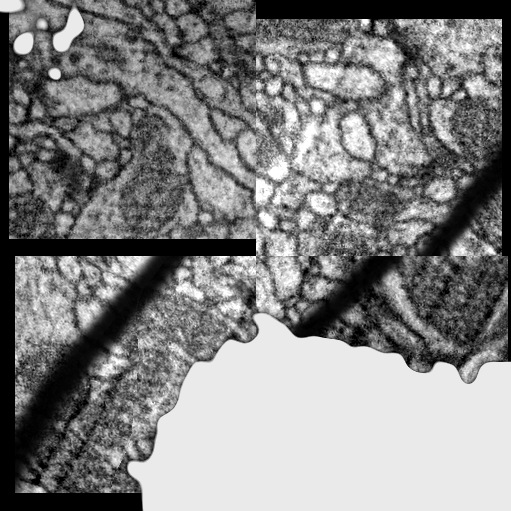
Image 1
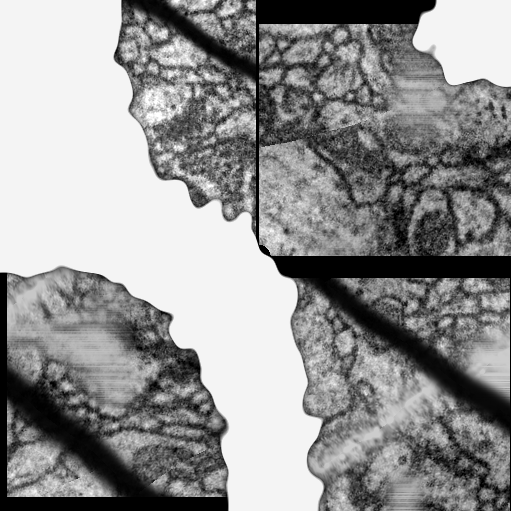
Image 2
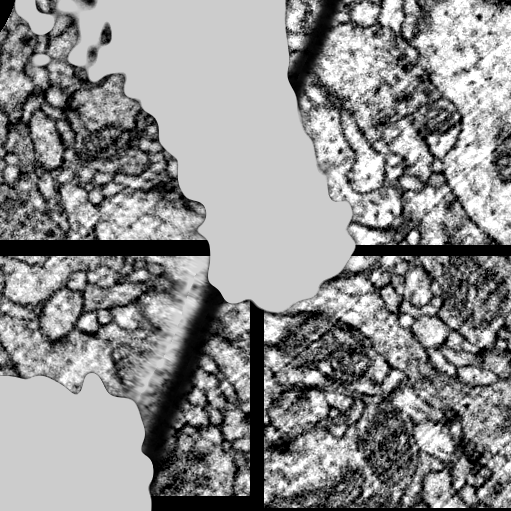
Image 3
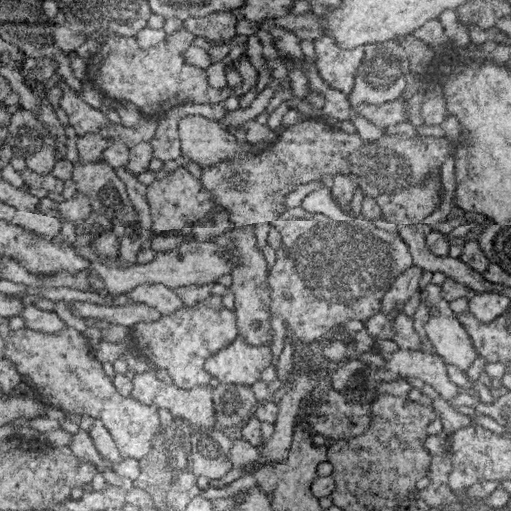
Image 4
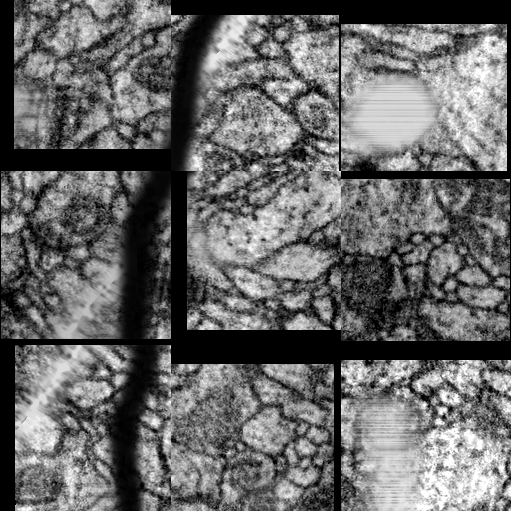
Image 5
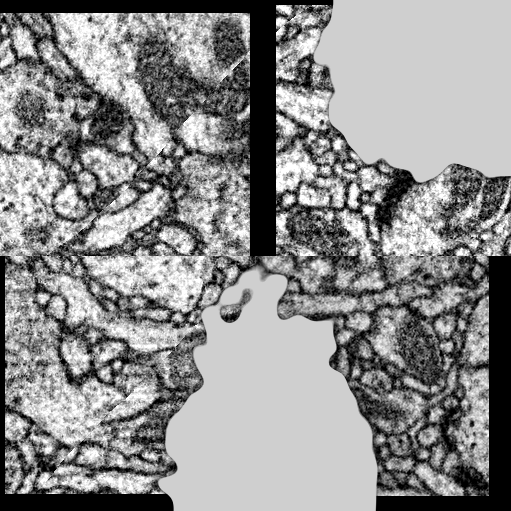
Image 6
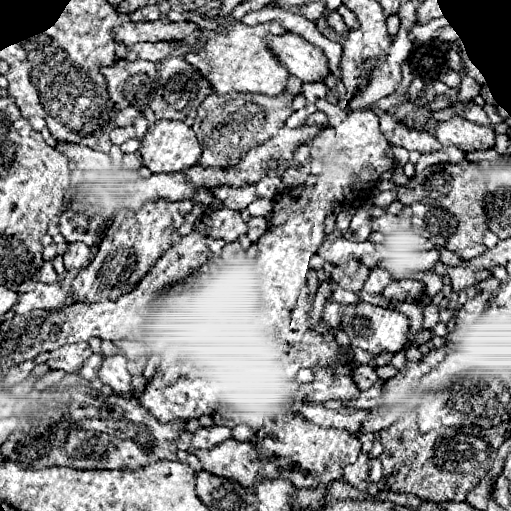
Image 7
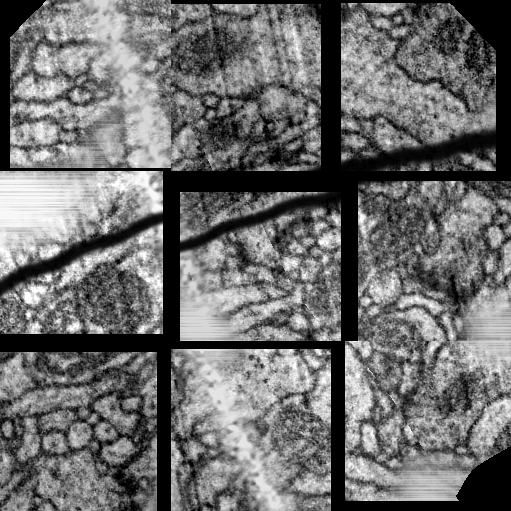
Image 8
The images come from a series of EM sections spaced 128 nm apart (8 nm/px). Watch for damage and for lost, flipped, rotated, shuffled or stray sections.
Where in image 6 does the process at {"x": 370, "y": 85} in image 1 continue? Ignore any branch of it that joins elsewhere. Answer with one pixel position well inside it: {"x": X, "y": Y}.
{"x": 357, "y": 268}

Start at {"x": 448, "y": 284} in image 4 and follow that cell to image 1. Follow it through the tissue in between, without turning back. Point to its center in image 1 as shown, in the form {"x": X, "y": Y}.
{"x": 176, "y": 4}

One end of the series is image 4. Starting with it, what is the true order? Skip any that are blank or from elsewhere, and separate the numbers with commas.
4, 2, 5, 7, 3, 6, 8, 1

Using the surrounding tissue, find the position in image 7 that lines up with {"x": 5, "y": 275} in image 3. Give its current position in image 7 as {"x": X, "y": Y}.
{"x": 385, "y": 23}

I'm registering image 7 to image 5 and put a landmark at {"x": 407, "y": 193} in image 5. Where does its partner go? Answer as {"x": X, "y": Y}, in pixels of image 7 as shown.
{"x": 177, "y": 414}

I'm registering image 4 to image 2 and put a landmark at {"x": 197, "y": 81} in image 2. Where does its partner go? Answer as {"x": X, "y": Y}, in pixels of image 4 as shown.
{"x": 83, "y": 97}

